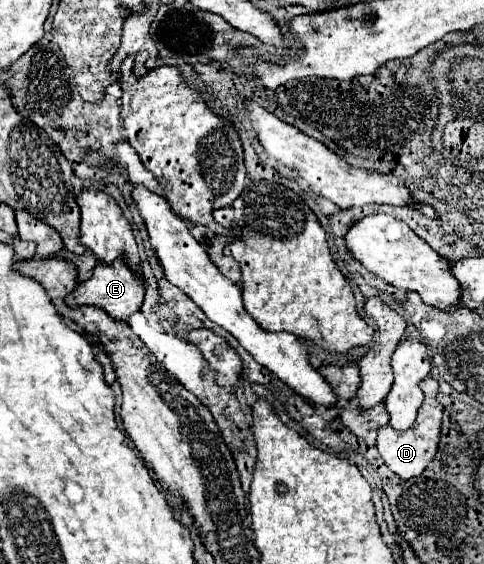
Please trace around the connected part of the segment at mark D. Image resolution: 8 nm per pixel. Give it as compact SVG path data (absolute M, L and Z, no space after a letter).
M425 378L419 386L421 386L421 390L425 394L425 400L423 400L423 404L419 408L419 414L417 414L415 424L407 432L395 432L389 424L387 426L381 426L379 432L377 432L377 442L375 442L381 458L385 460L385 466L391 472L395 472L401 480L409 480L413 476L419 476L427 468L427 464L435 456L437 442L439 442L439 432L441 432L443 408L435 400L435 396L437 396L437 382L433 378Z

